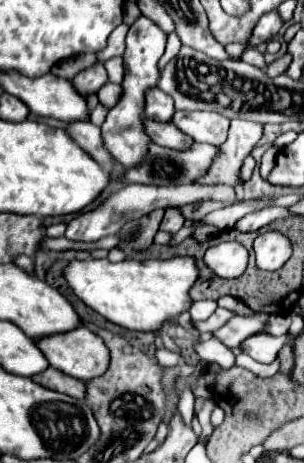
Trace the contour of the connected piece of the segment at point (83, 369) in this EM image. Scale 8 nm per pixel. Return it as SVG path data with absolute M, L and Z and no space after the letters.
M87 327L75 329L73 333L65 333L65 337L49 337L49 341L37 341L39 349L45 353L51 367L63 371L65 375L71 375L81 381L91 381L95 377L101 377L109 369L109 349L105 347L103 339L89 331Z

